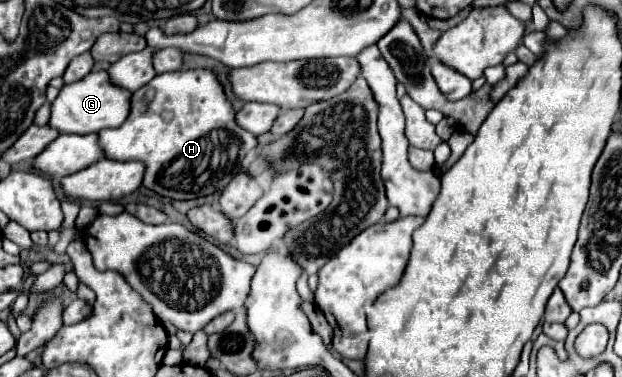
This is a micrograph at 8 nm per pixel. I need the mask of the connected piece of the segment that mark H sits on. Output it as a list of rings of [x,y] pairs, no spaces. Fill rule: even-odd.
[[[181,69],[153,77],[147,85],[131,95],[131,111],[117,129],[101,129],[97,133],[103,155],[113,161],[141,161],[145,165],[143,187],[177,201],[197,199],[223,191],[223,187],[239,173],[241,145],[255,147],[255,137],[233,121],[233,107],[223,95],[223,87],[209,69]]]

